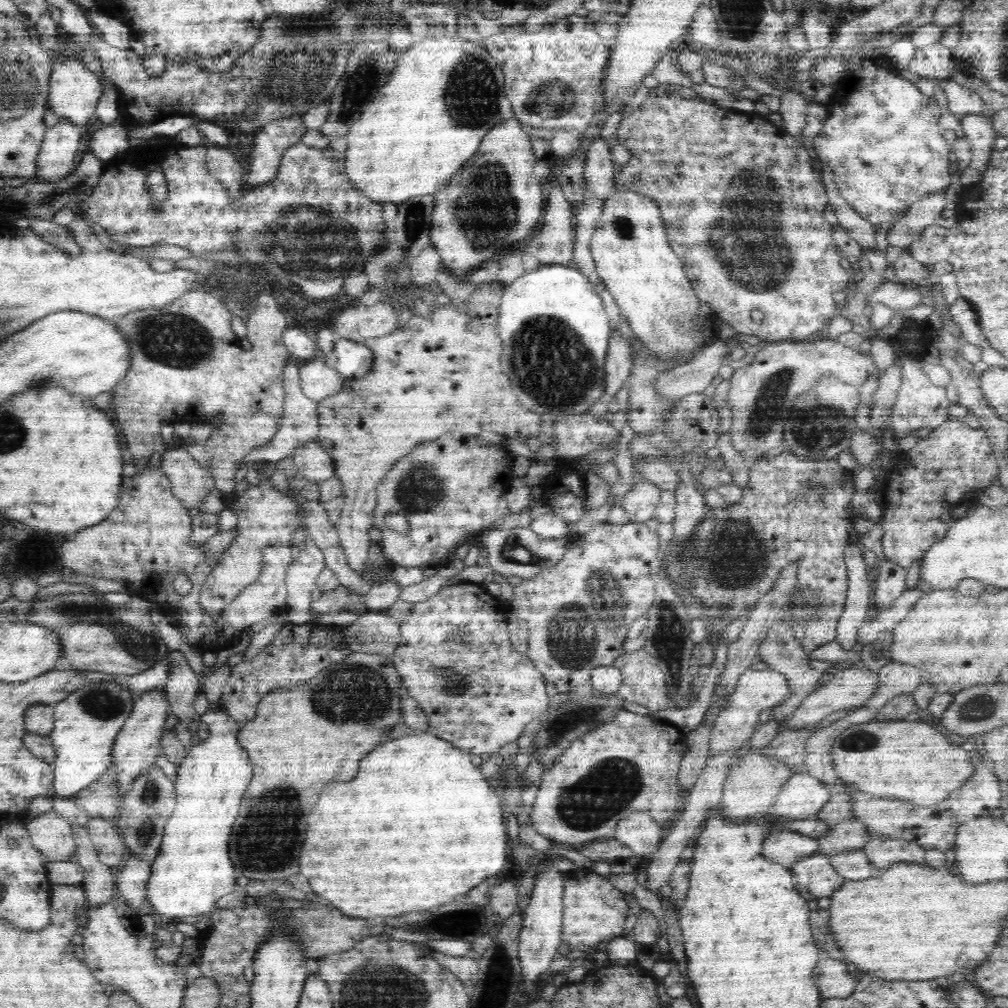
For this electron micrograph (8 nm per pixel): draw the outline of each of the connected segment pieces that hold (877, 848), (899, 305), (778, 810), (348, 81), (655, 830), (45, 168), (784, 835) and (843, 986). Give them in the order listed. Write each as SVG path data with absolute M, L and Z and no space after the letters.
M870 838L862 847L874 867L884 870L899 862L924 863L926 849L916 842L902 839Z
M887 281L868 296L866 304L871 306L877 302L893 308L894 311L900 311L922 304L922 294L918 286L907 288L901 283Z
M794 772L782 785L769 808L778 818L804 820L815 817L830 800L831 787L808 772Z
M389 40L360 42L360 44L354 45L350 58L348 58L346 72L328 98L330 104L328 119L321 128L318 128L318 131L322 131L322 135L326 135L330 141L345 137L352 125L371 105L380 88L387 84L391 73L396 69L401 54L402 51L390 50Z
M634 812L618 823L612 837L632 848L635 855L651 857L663 841L660 834L662 834L661 823L653 820L648 812Z
M60 120L53 127L48 128L44 135L38 156L36 157L37 172L46 182L60 182L74 170L76 152L80 150L80 140L84 137L85 128L80 128L71 122Z
M790 829L778 830L770 834L764 842L764 856L772 862L780 862L784 867L791 869L793 864L805 856L816 853L820 843L816 837L802 835Z
M825 958L814 970L818 992L822 1000L832 997L846 998L850 996L857 985L857 980L849 971L849 965L841 960Z

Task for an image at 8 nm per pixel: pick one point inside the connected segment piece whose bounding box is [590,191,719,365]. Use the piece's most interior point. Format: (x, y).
(632, 258)

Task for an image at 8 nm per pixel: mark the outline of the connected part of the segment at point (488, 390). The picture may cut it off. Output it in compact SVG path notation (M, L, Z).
M494 278L492 283L482 283L467 298L467 301L452 301L449 305L438 306L432 314L428 315L428 318L412 315L403 328L397 329L390 334L379 336L378 338L367 338L363 340L364 344L370 348L373 354L371 371L360 378L347 379L336 394L327 396L326 399L317 403L319 431L315 440L318 441L334 459L335 474L340 481L342 481L342 497L345 503L336 528L340 546L346 554L348 565L354 569L354 571L363 574L367 573L371 568L370 564L368 564L368 558L371 546L374 544L370 538L370 530L375 527L373 524L373 510L376 508L377 503L376 488L384 476L386 476L388 470L392 468L392 465L398 462L403 456L406 456L411 451L411 448L414 448L417 444L420 444L420 442L434 440L434 438L442 436L444 432L450 432L450 430L456 430L456 428L458 428L458 430L464 430L466 434L468 434L468 432L470 432L470 434L480 434L480 432L484 432L484 430L490 430L490 432L498 432L498 434L508 434L508 436L512 436L512 438L524 443L527 438L531 436L537 437L538 434L540 434L540 424L542 424L541 414L528 410L522 403L518 402L518 398L514 396L512 388L508 388L508 386L510 386L508 378L504 376L504 372L502 372L502 368L500 368L502 342L500 342L500 338L498 338L496 324L505 287L506 284Z

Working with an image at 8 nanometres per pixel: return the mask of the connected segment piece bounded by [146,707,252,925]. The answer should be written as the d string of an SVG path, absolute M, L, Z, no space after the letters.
M212 707L199 716L201 726L207 728L209 736L205 740L195 738L193 744L187 749L187 755L176 766L177 773L174 778L176 804L173 814L168 818L164 830L164 844L160 846L160 852L156 860L151 863L151 874L146 884L146 901L152 908L155 917L160 923L174 924L184 916L198 916L208 914L217 900L230 894L237 886L236 870L230 856L228 856L228 842L230 832L234 826L234 820L240 812L240 800L244 798L244 792L248 790L248 784L252 780L252 764L248 760L248 753L240 747L238 732L242 723L234 720L226 711L219 707Z

